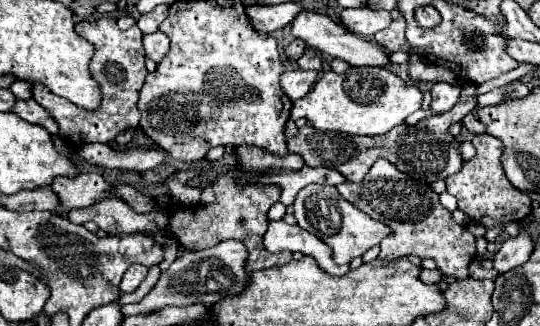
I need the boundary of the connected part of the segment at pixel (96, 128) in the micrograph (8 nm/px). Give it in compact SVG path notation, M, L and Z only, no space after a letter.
M100 16L100 18L76 22L76 32L96 46L96 54L90 62L90 74L100 84L100 90L104 96L100 110L84 112L76 104L52 94L44 84L34 84L32 94L40 106L44 106L46 110L52 112L52 116L56 118L56 122L60 126L60 136L64 138L64 142L80 148L80 146L90 144L90 142L106 144L106 142L114 140L122 130L138 128L140 110L136 104L138 104L140 88L142 88L144 78L146 78L146 68L144 68L142 32L138 26L132 26L128 30L120 30L116 24L116 18Z

